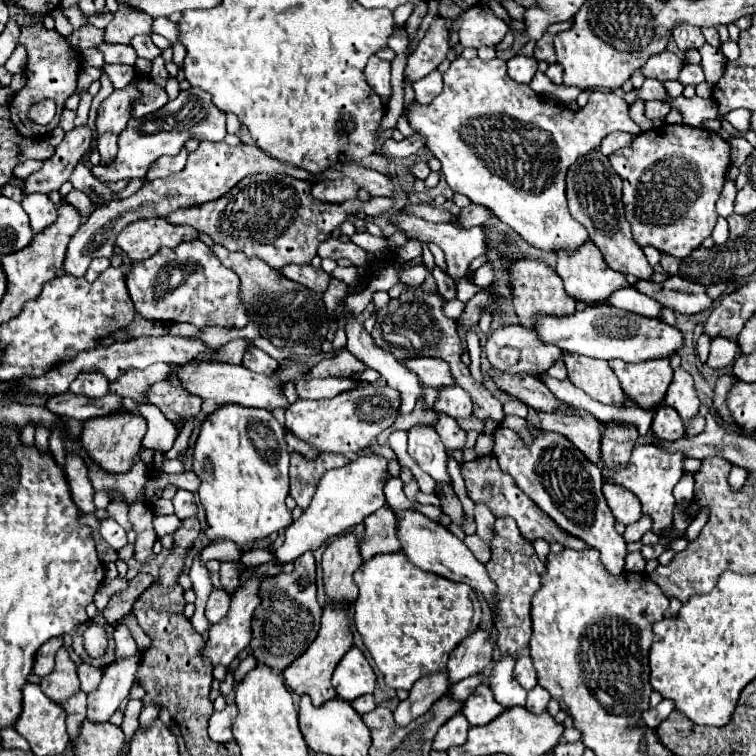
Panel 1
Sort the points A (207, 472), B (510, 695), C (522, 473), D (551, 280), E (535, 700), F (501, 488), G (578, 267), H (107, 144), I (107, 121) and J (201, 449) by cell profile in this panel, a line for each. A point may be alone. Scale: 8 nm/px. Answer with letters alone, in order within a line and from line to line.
A J
B
C
D
E
F
G
H
I

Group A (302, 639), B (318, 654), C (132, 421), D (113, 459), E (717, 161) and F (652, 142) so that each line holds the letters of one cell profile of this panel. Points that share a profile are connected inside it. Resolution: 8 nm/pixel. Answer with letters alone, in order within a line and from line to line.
A
B
C D
E F

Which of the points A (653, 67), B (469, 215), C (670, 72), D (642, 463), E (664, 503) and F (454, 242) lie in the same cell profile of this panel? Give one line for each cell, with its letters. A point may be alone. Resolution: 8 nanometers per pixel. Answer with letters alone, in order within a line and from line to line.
A C
B
D E
F

